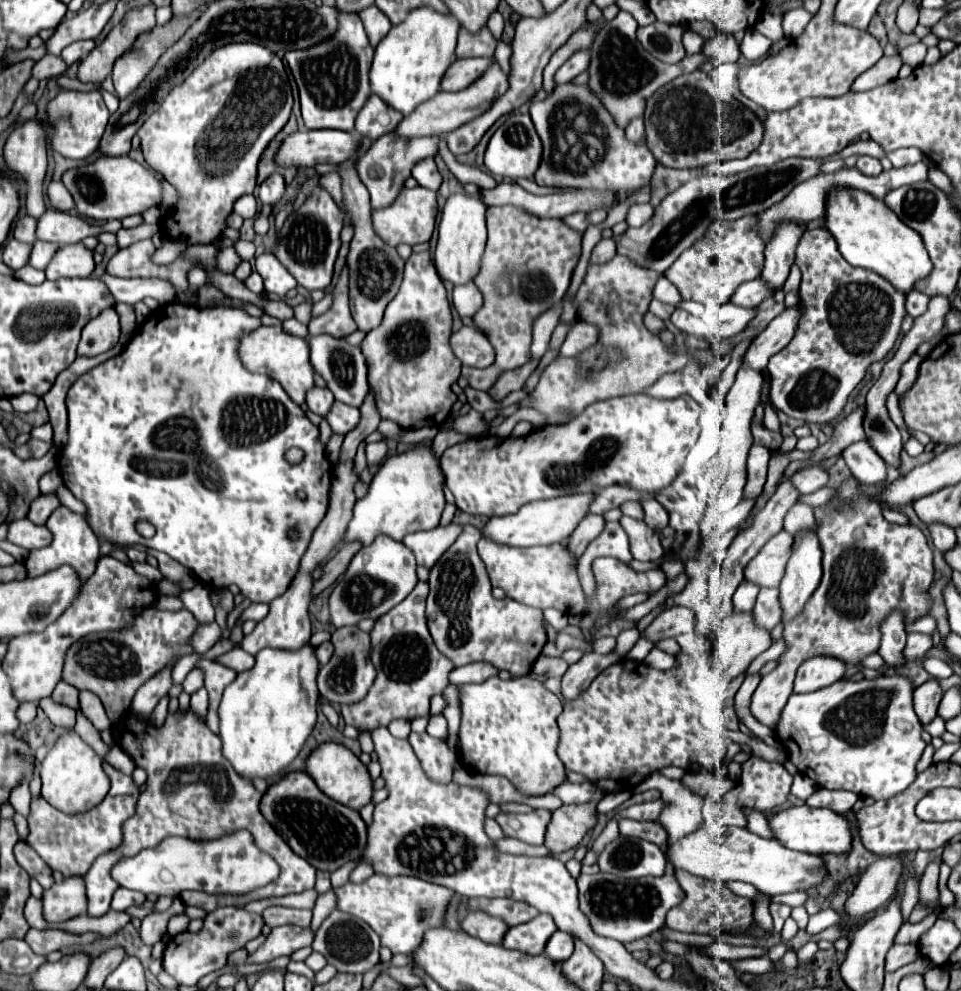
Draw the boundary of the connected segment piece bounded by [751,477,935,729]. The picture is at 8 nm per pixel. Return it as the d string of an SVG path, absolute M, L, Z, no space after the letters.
M849 477L837 487L837 495L823 507L815 507L815 521L817 521L817 537L821 541L823 549L823 579L815 593L805 603L803 611L785 623L783 639L787 641L787 651L779 659L779 667L771 671L769 675L761 677L761 683L757 685L753 697L751 697L751 713L753 717L767 725L769 729L775 729L779 723L779 715L793 693L793 679L797 667L815 655L831 655L837 659L843 659L845 663L859 663L865 655L875 653L879 649L879 623L881 619L895 607L907 611L907 621L913 621L917 617L923 617L931 607L929 597L929 585L933 581L933 551L927 545L925 535L915 525L893 525L887 523L881 515L881 505L871 501L863 495L859 489L859 481L855 477Z

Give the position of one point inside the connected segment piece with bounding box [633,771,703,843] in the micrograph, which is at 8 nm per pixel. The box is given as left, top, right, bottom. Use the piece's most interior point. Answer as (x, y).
(682, 815)

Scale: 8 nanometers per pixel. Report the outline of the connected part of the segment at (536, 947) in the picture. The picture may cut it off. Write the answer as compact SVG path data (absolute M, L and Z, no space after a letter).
M543 913L543 915L537 915L535 919L531 919L529 923L511 927L505 933L501 945L511 951L525 953L525 955L541 955L545 949L545 943L549 941L549 937L555 931L557 931L555 921L551 919L551 915Z

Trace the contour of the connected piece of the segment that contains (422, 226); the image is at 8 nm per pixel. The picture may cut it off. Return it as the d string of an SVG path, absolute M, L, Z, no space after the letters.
M427 187L403 189L393 205L389 205L387 209L373 211L375 231L383 237L385 243L389 243L393 247L399 243L407 243L411 247L417 243L427 243L433 235L435 219L437 219L437 193Z

